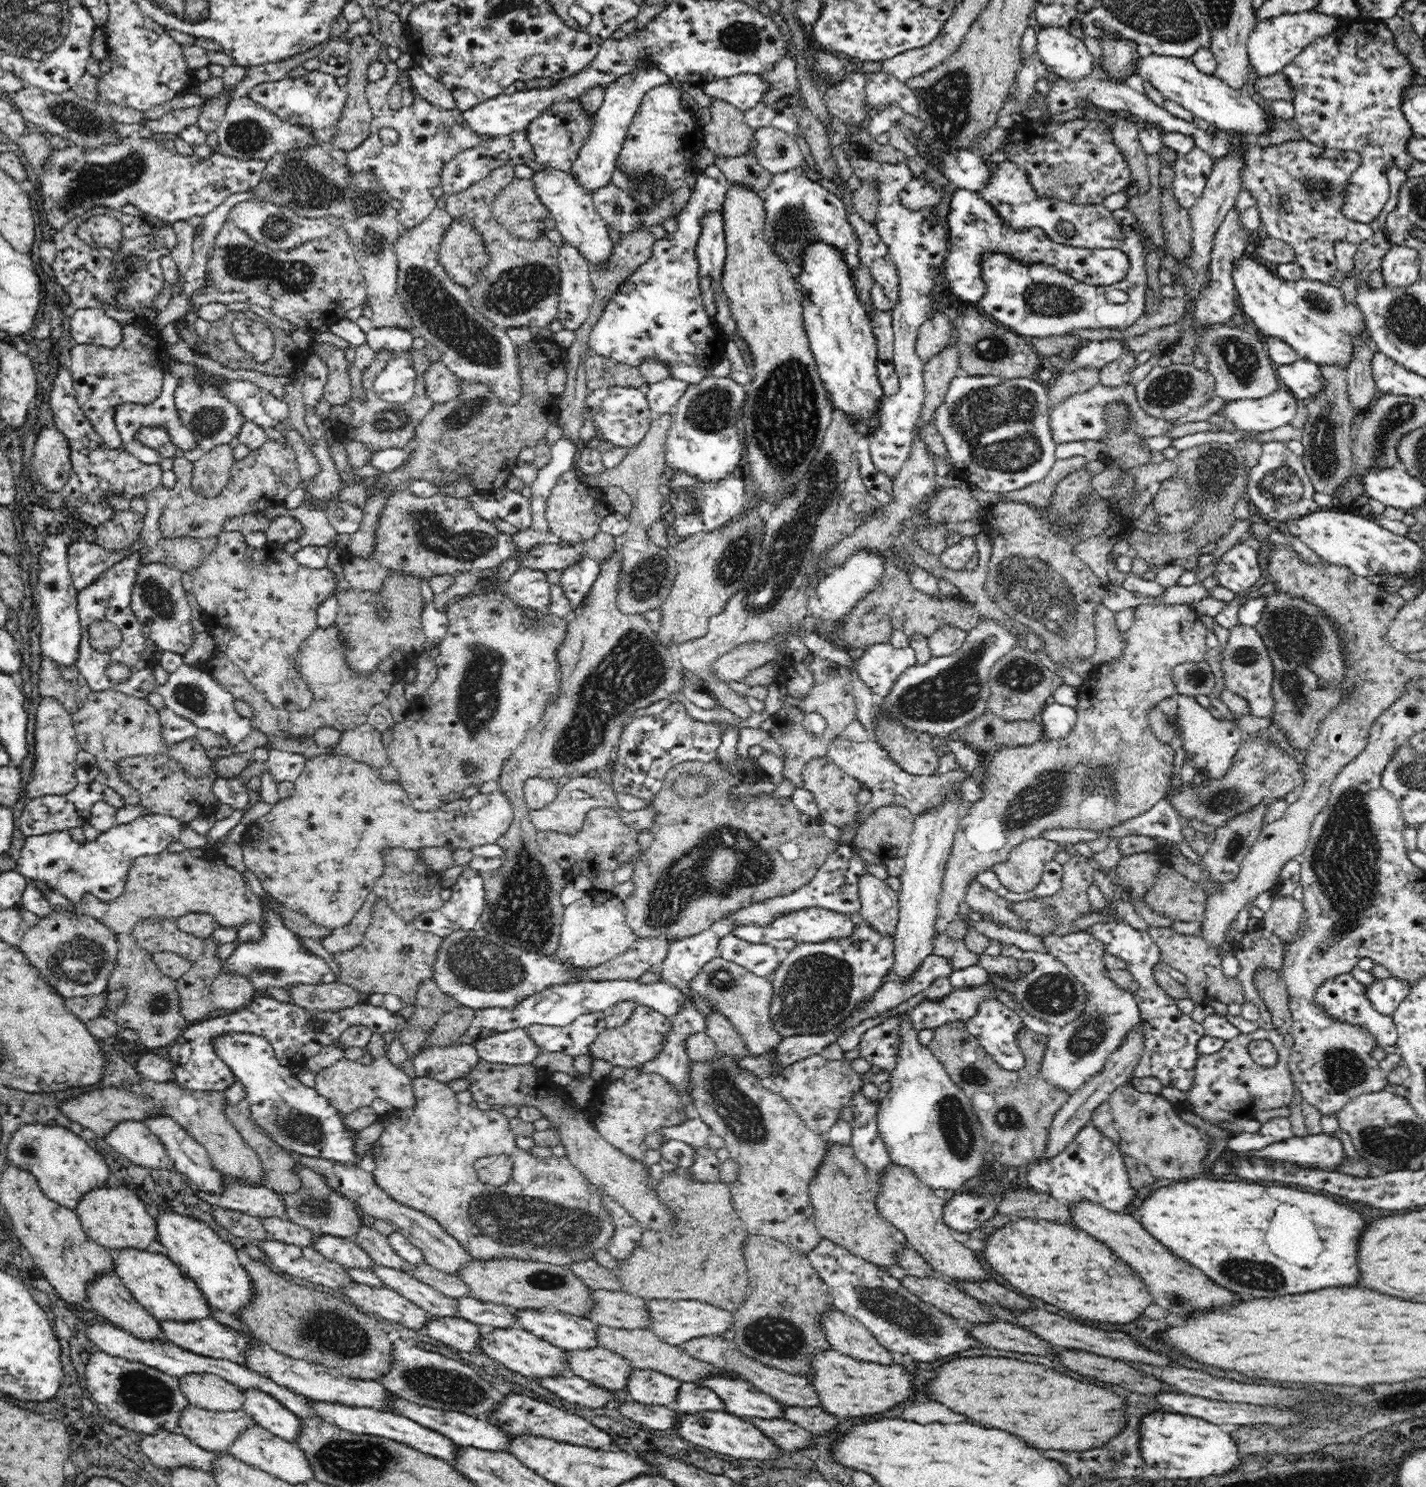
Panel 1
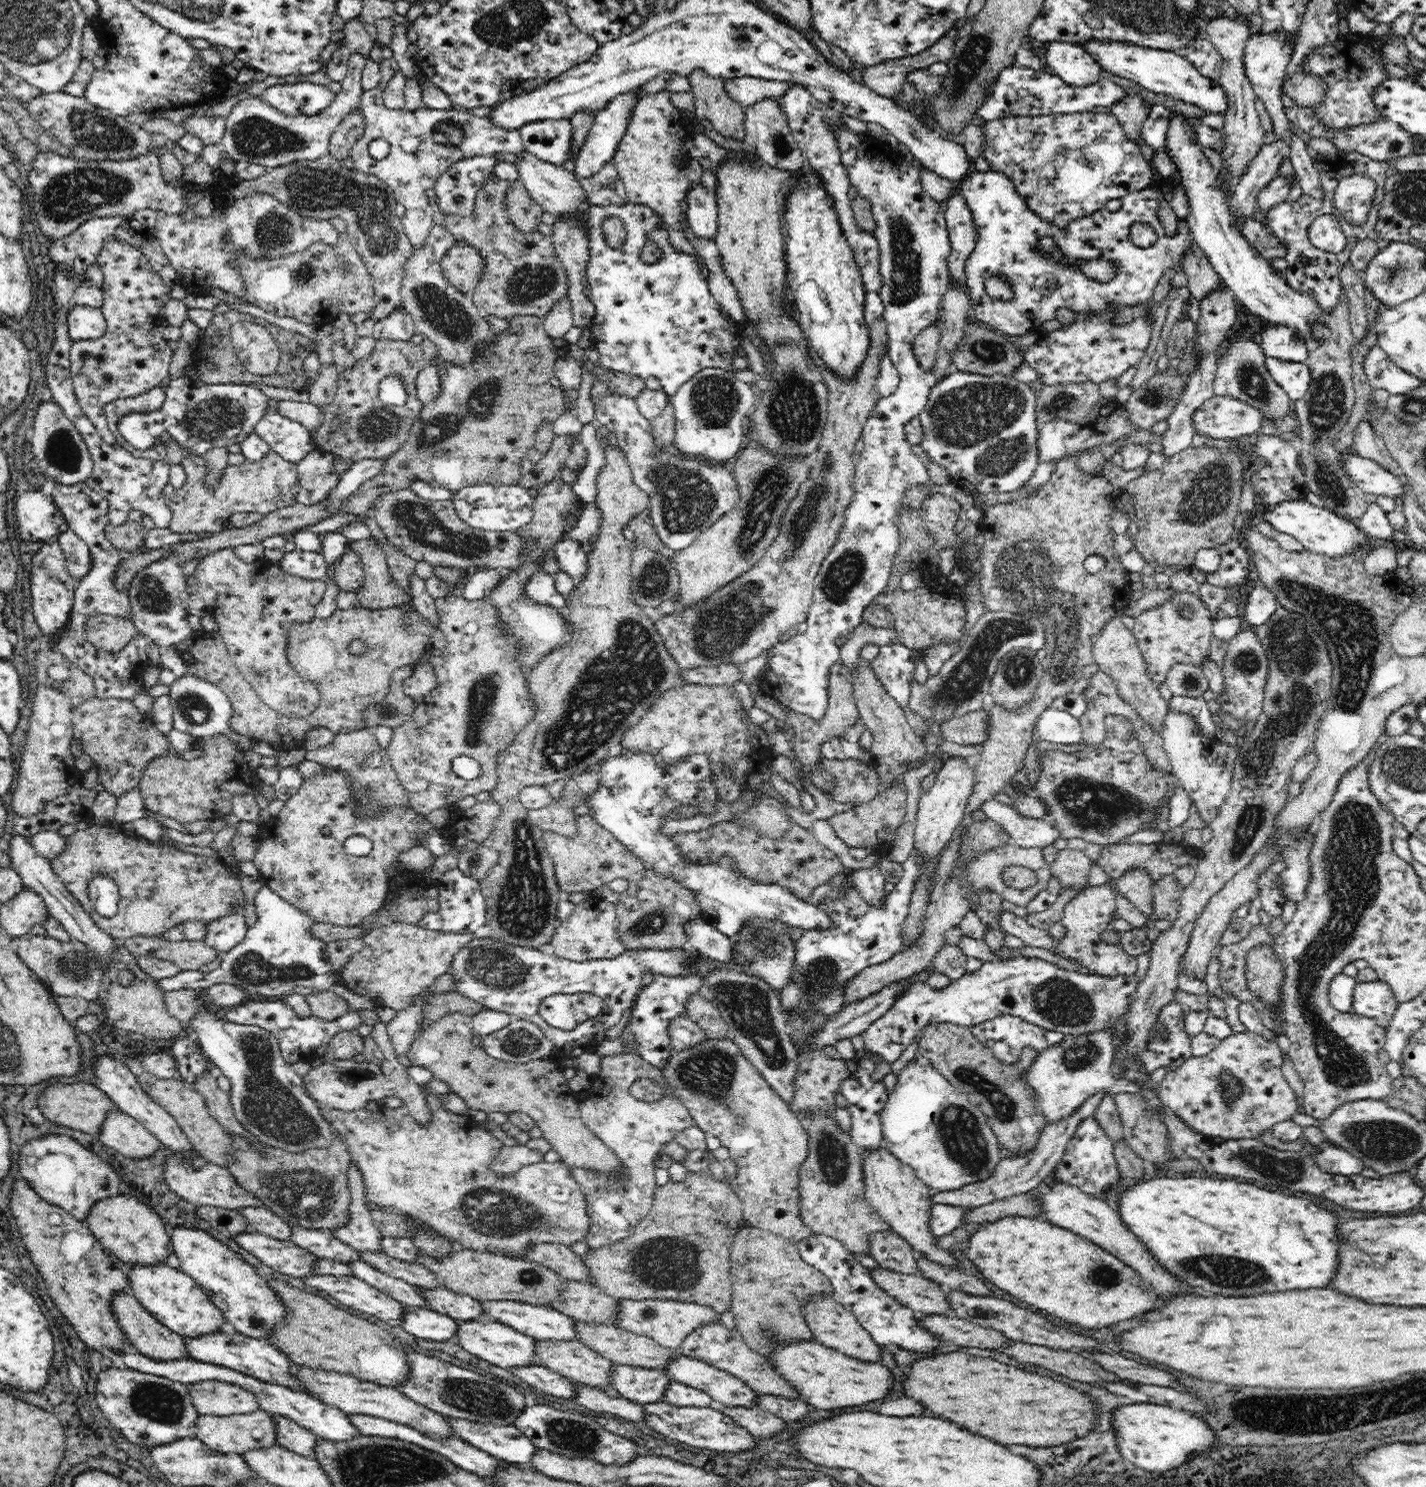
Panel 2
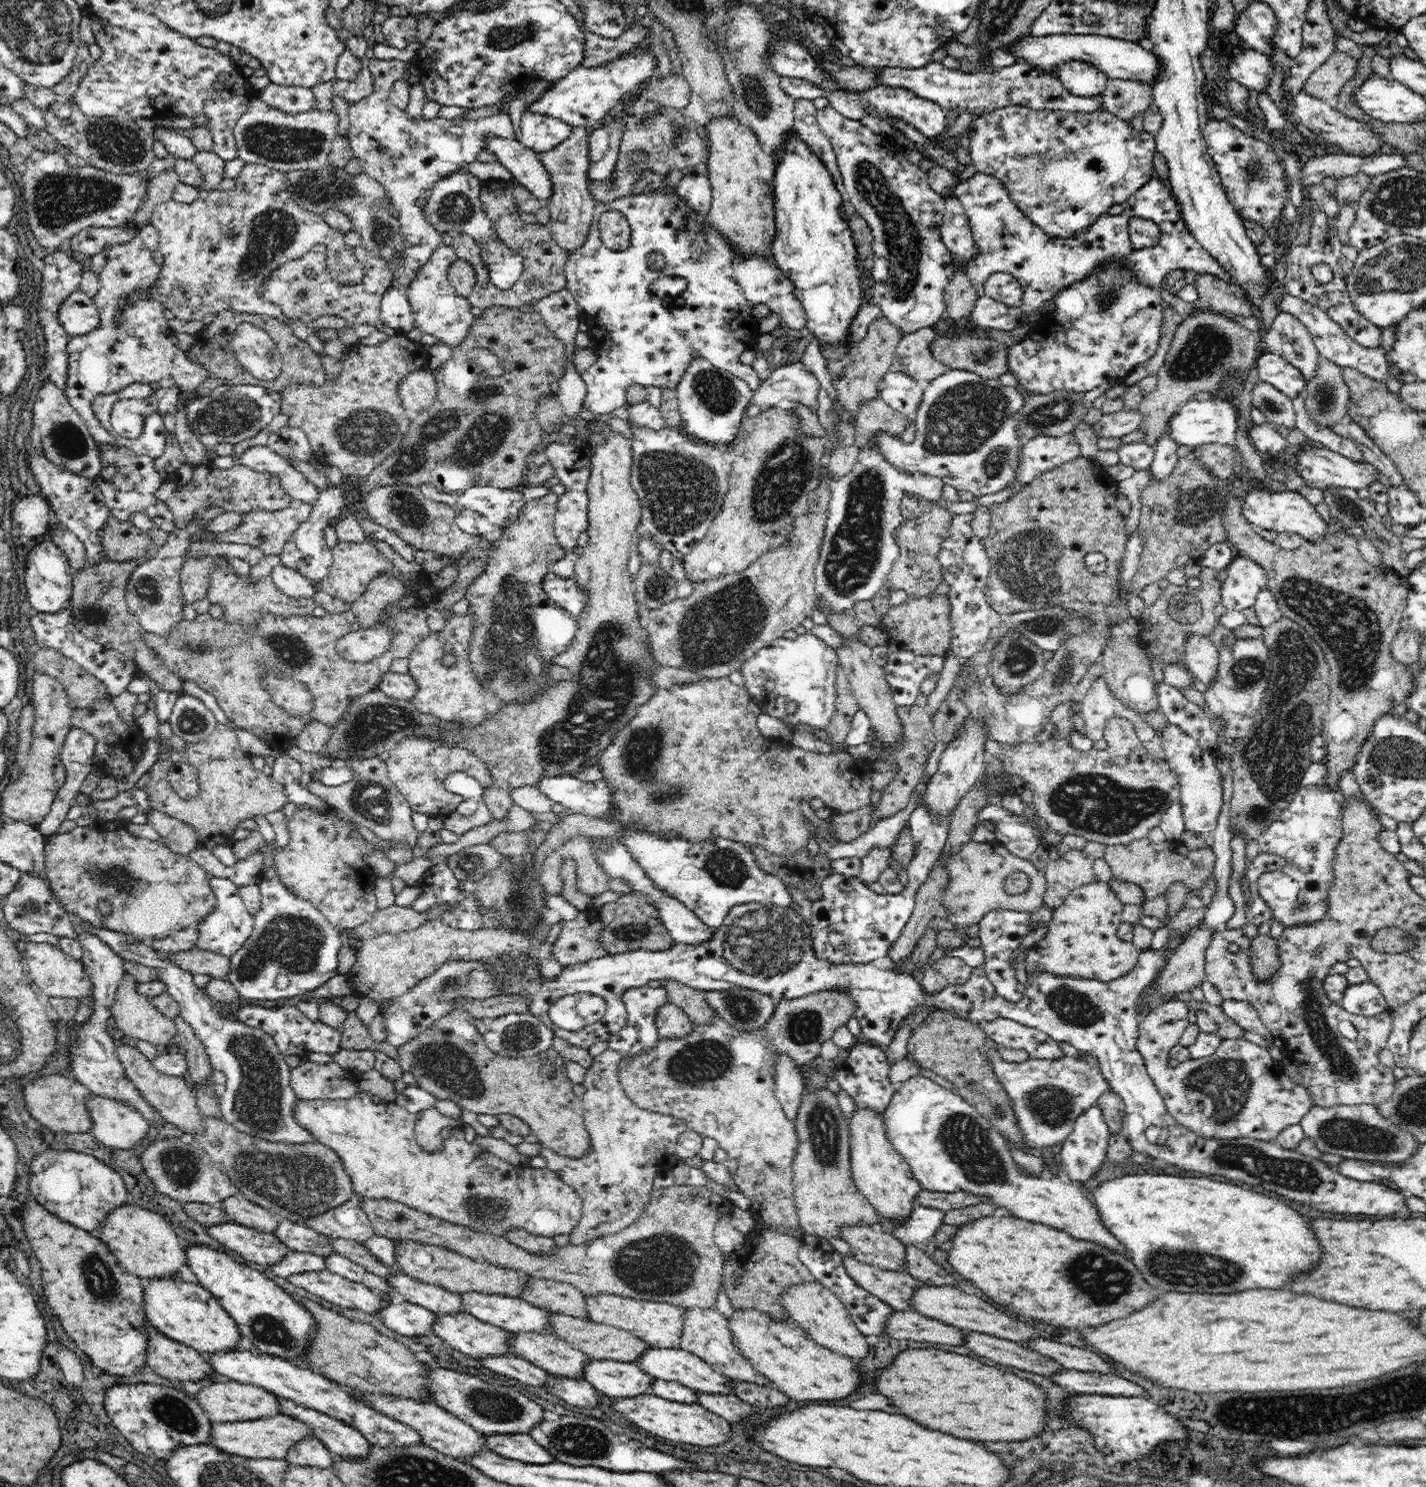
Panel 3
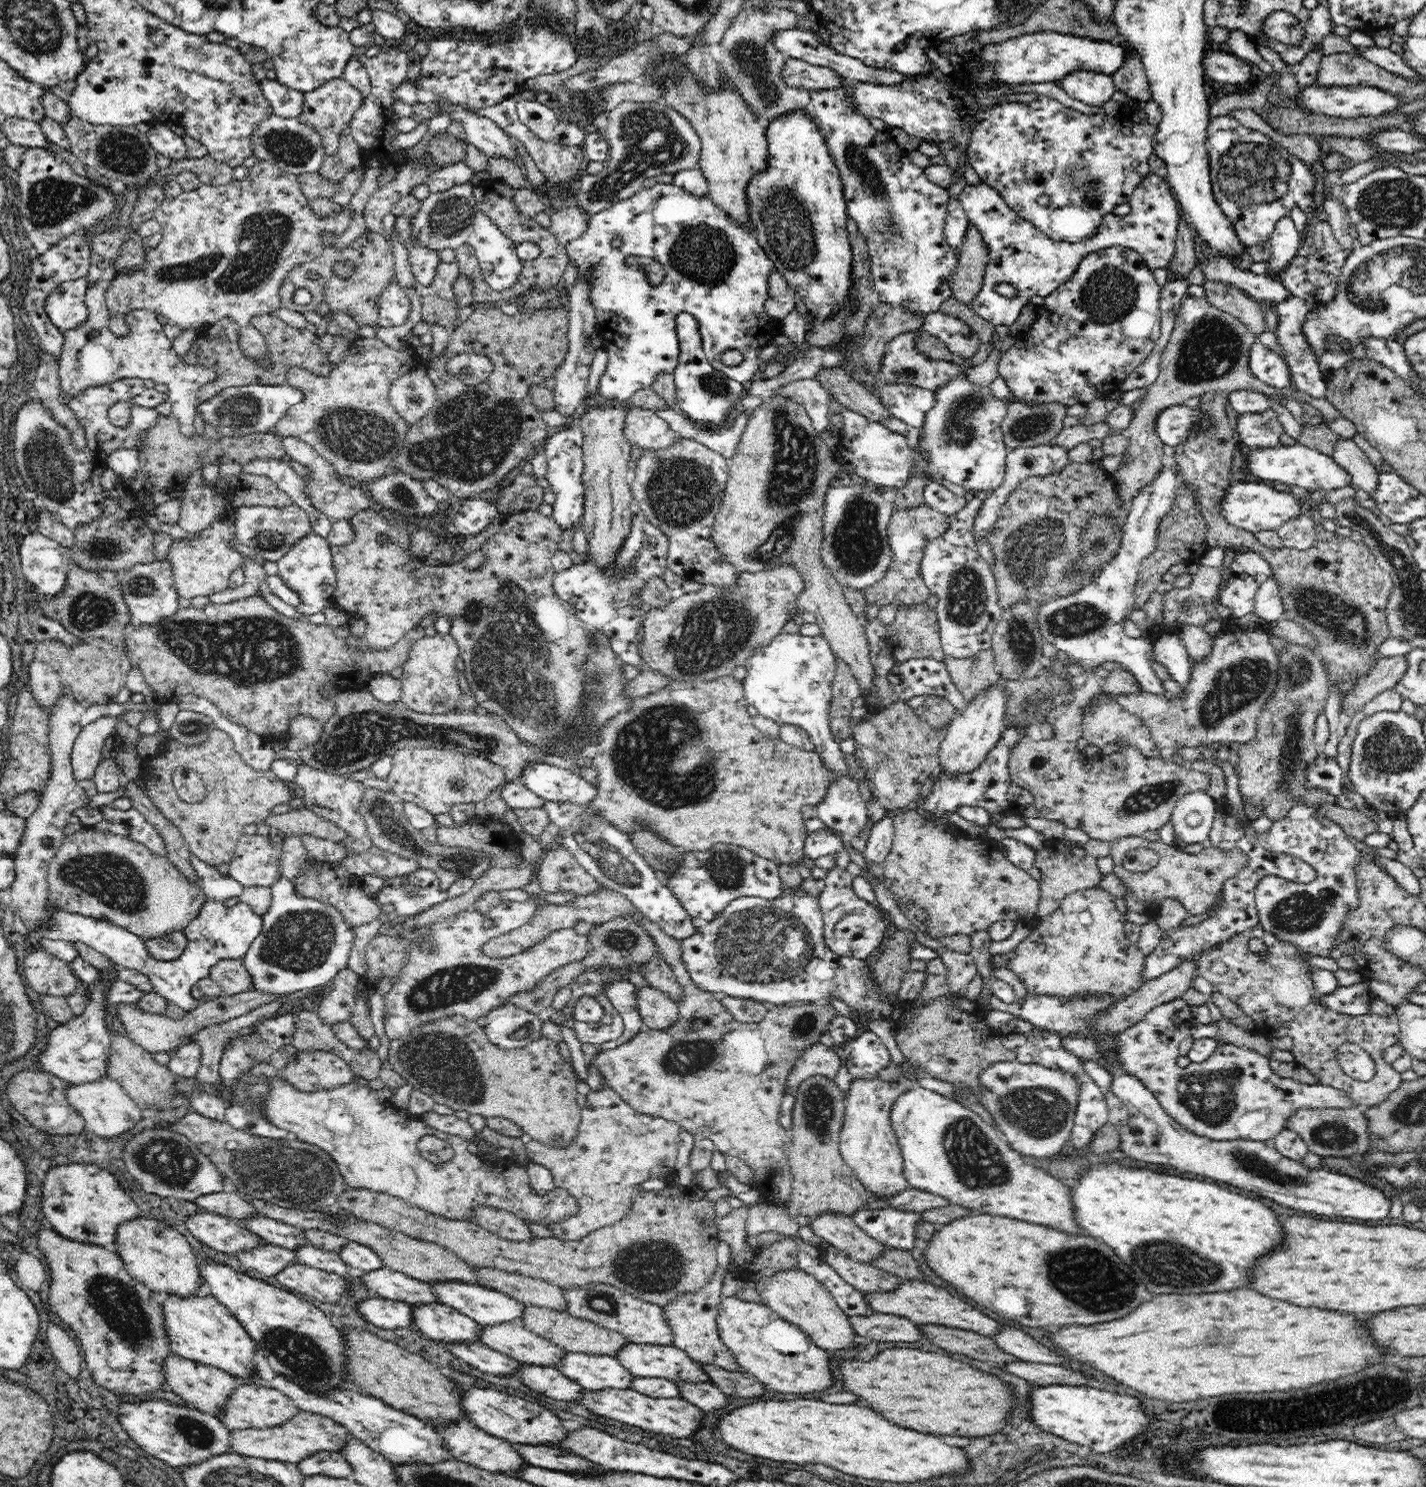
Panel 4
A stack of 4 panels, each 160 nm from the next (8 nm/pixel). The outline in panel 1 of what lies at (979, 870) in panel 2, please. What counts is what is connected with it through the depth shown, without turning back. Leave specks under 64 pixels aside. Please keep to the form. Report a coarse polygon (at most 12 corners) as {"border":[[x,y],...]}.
{"border":[[1022,842],[991,868],[1012,892],[1030,892],[1058,852],[1074,845]]}

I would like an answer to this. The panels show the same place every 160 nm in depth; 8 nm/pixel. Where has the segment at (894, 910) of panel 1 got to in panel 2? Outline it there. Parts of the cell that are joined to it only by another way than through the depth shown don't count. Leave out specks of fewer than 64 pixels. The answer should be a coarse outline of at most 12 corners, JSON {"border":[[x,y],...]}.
{"border":[[879,866],[851,870],[851,882],[866,903],[887,895]]}

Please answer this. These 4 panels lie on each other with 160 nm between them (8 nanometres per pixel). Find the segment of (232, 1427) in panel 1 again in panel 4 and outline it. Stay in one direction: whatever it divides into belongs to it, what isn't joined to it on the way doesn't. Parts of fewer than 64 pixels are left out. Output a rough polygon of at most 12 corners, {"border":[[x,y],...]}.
{"border":[[300,1411],[278,1427],[232,1430],[231,1452],[296,1465],[340,1453],[349,1431]]}

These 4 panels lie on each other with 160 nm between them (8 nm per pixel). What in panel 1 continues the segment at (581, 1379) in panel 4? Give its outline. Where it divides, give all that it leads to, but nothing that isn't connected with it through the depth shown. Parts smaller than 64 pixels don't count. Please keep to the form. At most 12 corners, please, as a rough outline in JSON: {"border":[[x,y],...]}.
{"border":[[634,1369],[626,1390],[642,1404],[676,1401],[682,1382]]}

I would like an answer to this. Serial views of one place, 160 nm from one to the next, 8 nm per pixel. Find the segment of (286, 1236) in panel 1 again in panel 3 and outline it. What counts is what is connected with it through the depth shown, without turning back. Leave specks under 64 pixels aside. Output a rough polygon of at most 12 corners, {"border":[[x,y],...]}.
{"border":[[241,1195],[220,1203],[232,1223],[272,1233],[278,1215]]}

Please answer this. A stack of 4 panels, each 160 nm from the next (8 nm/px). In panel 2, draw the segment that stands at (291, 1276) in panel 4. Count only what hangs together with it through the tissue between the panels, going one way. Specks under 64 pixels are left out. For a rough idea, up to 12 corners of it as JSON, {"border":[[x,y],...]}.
{"border":[[312,1275],[306,1285],[381,1321],[402,1320],[403,1303],[352,1275]]}

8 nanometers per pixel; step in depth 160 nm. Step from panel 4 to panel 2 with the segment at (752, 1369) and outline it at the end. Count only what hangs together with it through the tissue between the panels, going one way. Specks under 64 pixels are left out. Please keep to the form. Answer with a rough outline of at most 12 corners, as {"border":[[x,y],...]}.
{"border":[[815,1340],[767,1360],[813,1409],[884,1398],[892,1372]]}

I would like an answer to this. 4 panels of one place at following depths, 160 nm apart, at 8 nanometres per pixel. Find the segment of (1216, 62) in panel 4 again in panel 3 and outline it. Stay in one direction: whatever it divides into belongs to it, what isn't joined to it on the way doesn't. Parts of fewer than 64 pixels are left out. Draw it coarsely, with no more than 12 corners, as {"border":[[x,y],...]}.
{"border":[[1246,49],[1228,63],[1230,78],[1253,93],[1268,89],[1272,56]]}

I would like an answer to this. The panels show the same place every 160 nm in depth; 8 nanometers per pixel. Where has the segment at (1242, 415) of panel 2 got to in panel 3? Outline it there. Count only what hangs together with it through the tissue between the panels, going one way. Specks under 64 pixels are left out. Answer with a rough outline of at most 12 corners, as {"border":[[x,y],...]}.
{"border":[[1200,396],[1168,421],[1180,446],[1235,444],[1231,400]]}

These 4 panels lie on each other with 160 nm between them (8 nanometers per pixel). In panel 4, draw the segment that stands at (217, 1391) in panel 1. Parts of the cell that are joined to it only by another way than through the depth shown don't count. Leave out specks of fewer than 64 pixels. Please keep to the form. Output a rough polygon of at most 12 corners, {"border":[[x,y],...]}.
{"border":[[241,1384],[220,1421],[229,1430],[278,1427],[301,1410],[274,1388]]}

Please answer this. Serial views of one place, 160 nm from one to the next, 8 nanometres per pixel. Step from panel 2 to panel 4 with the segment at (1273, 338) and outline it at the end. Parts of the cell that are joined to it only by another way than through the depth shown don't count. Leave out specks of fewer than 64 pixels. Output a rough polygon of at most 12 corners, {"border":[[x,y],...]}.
{"border":[[1298,295],[1276,305],[1276,335],[1297,389],[1325,397],[1328,376],[1304,337],[1311,305]]}

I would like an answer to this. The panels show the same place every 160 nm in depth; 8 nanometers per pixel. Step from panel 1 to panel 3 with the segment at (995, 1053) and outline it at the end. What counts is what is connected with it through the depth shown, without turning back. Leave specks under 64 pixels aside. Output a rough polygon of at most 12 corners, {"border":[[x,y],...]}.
{"border":[[997,1018],[980,1025],[992,1041],[1030,1059],[1064,1055],[1041,1030]]}

